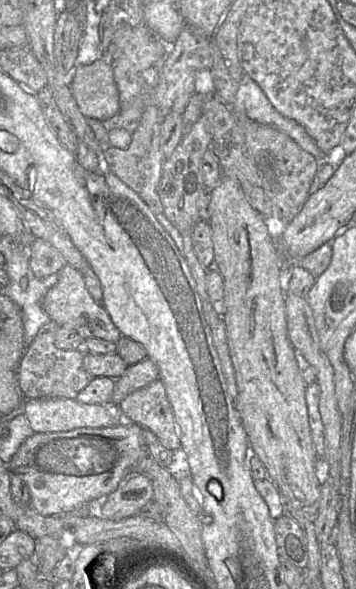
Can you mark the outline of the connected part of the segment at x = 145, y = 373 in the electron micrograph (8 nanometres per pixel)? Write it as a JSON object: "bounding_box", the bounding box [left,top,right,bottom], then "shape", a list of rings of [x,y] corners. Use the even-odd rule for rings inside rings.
{"bounding_box":[111,358,159,405],"shape":[[[146,358],[132,366],[115,380],[115,387],[111,400],[119,405],[120,402],[132,392],[146,387],[159,378],[157,365],[149,358]]]}

